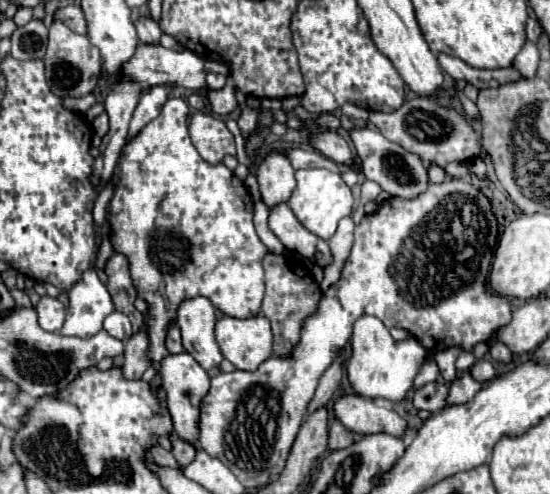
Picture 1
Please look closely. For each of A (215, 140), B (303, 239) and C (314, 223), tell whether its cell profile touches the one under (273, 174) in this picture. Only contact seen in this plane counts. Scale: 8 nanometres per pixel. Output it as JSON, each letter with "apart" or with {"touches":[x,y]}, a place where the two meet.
{"A":"apart","B":{"touches":[278,204]},"C":{"touches":[294,187]}}

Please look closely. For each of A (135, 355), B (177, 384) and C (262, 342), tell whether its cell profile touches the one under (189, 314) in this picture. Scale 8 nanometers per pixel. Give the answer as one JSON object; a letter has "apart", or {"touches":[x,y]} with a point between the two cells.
{"A":"apart","B":{"touches":[196,360]},"C":{"touches":[216,338]}}

